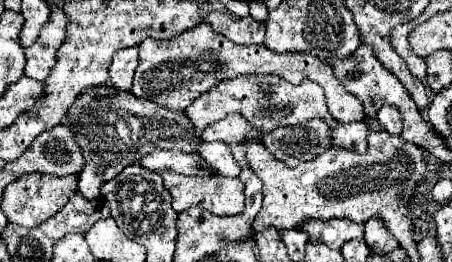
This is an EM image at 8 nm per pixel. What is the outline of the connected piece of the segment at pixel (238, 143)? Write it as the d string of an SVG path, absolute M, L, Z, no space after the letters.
M230 113L224 119L208 125L202 131L202 139L204 141L224 141L230 145L234 159L238 161L240 167L248 167L246 161L246 151L244 151L244 141L250 137L260 137L260 133L256 133L248 121L244 121L242 115L238 113Z

